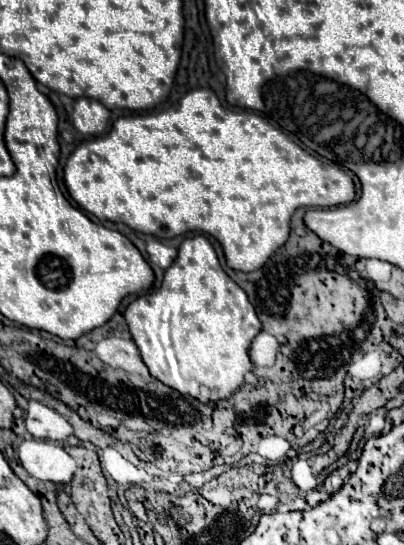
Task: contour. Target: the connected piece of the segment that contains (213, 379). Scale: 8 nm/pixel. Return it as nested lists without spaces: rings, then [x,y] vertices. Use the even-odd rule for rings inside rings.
[[[204,236],[186,238],[178,248],[178,258],[166,270],[160,290],[136,298],[124,316],[150,374],[180,394],[190,394],[200,402],[226,400],[244,384],[246,372],[252,370],[248,350],[254,336],[262,330],[260,318],[246,292],[222,270],[214,246]]]

